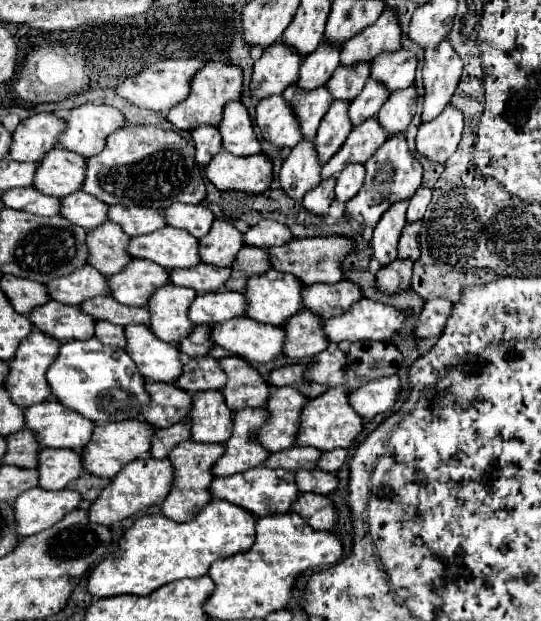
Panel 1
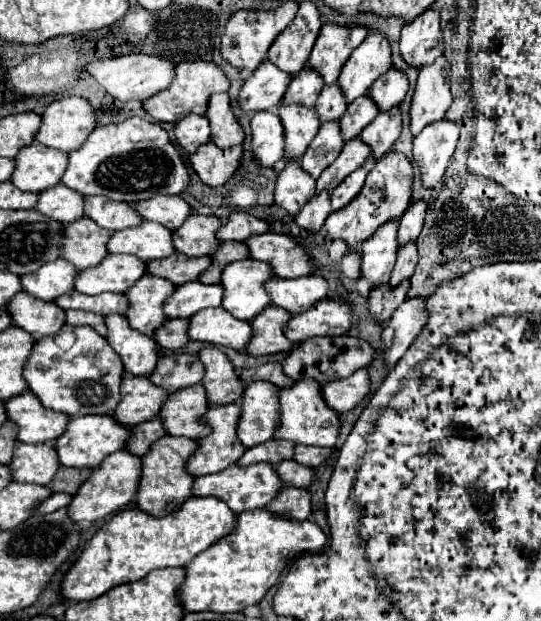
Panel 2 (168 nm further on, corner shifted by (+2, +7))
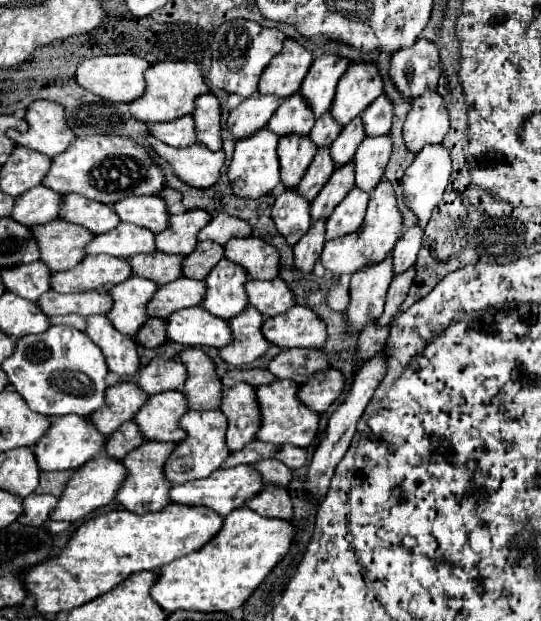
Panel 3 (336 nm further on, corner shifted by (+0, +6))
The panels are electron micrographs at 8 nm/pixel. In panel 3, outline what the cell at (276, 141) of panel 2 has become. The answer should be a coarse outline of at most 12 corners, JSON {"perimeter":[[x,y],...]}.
{"perimeter":[[276,134],[236,142],[228,180],[262,198],[280,184]]}

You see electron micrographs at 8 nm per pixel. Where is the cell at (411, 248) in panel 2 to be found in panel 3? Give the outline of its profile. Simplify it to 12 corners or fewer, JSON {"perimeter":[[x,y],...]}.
{"perimeter":[[416,270],[394,278],[378,326],[388,326],[400,312]]}

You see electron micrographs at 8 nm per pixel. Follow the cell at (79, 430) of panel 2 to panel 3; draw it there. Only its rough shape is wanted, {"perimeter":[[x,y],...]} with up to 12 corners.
{"perimeter":[[54,418],[32,446],[40,470],[78,470],[104,450],[88,418]]}

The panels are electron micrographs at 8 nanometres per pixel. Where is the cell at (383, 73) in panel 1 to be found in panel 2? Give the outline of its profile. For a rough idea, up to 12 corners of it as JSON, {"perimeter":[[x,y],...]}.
{"perimeter":[[392,67],[374,81],[370,97],[380,111],[402,103],[408,77]]}

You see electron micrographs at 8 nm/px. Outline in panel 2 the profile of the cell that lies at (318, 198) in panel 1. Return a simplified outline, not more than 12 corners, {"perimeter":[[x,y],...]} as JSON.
{"perimeter":[[316,193],[296,217],[308,231],[320,231],[332,213],[330,193]]}

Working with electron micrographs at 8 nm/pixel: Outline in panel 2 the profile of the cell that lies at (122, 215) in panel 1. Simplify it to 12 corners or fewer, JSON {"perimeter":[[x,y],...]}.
{"perimeter":[[86,197],[84,211],[110,231],[144,221],[132,205]]}

